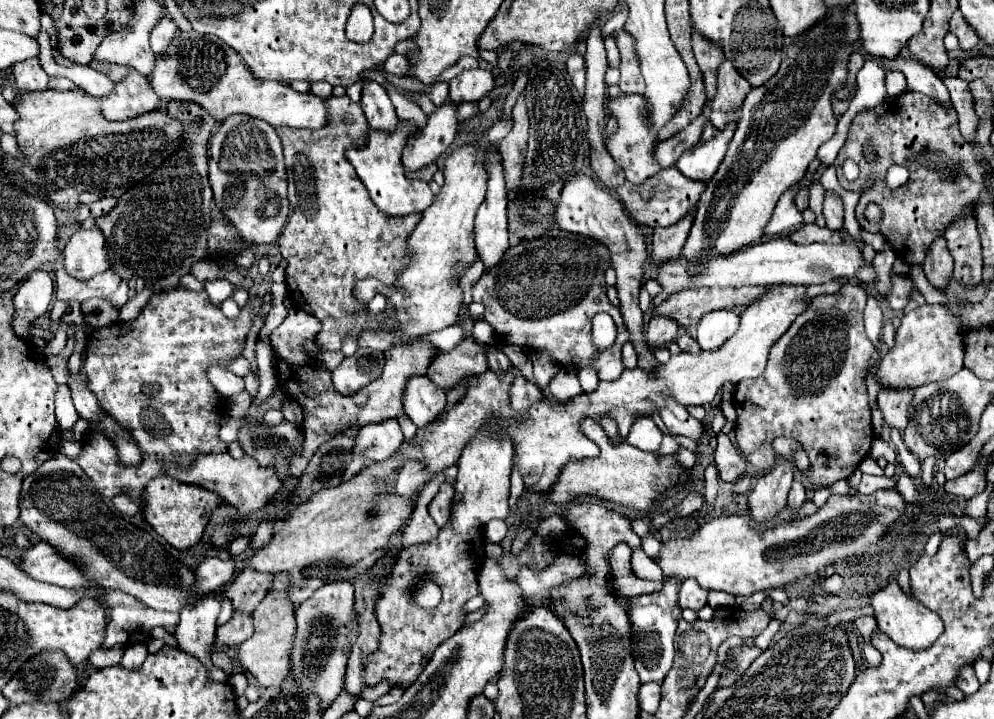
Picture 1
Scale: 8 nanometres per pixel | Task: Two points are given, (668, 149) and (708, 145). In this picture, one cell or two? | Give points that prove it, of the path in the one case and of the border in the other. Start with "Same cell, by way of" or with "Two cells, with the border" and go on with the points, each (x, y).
Two cells, with the border (675, 165), (685, 150), (697, 144), (700, 140), (704, 123), (708, 121)

